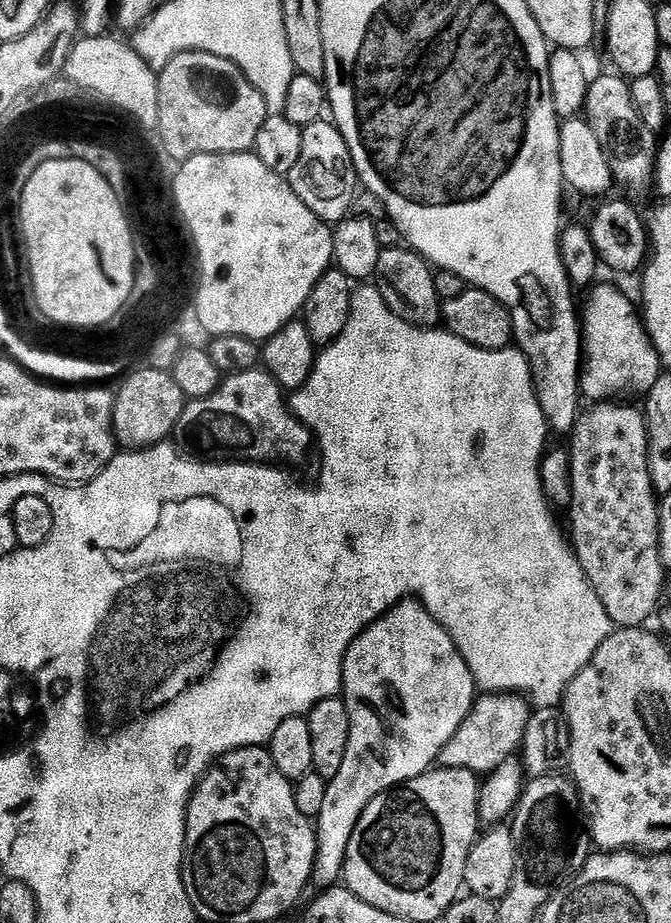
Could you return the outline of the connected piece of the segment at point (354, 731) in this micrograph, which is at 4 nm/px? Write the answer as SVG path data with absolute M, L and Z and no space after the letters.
M415 598L401 600L399 604L394 605L386 615L379 616L378 619L348 647L348 653L344 655L344 686L342 689L342 699L346 710L350 714L350 742L346 742L346 758L342 758L342 766L338 769L338 774L333 780L328 781L326 803L322 806L322 814L318 814L314 817L314 827L316 830L316 868L312 871L312 884L315 885L315 887L318 886L317 889L327 890L333 887L333 885L343 877L346 850L350 846L350 838L354 834L354 826L358 826L358 818L362 818L366 806L370 806L370 802L375 796L381 796L383 792L391 792L392 789L399 788L400 785L406 783L406 781L418 778L424 772L429 771L429 769L439 761L440 752L446 746L446 742L450 742L450 738L454 738L458 726L462 726L466 714L470 714L473 704L476 703L477 695L478 689L474 678L470 674L470 666L466 666L466 662L462 658L462 654L454 646L450 634L446 634L446 630L443 626L441 626L441 624L426 611L423 604Z

